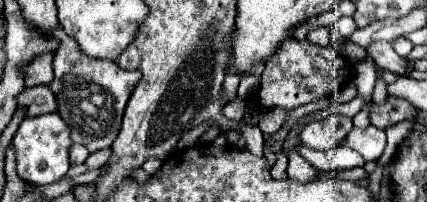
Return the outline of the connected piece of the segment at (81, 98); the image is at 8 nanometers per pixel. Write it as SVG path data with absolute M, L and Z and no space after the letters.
M62 26L53 31L53 36L61 40L61 46L55 54L53 68L55 78L49 84L57 98L57 112L67 122L71 130L71 140L83 144L91 154L103 148L109 148L111 142L117 138L121 128L121 118L125 104L141 78L141 72L123 70L111 60L93 60L81 52L81 48L65 34Z

